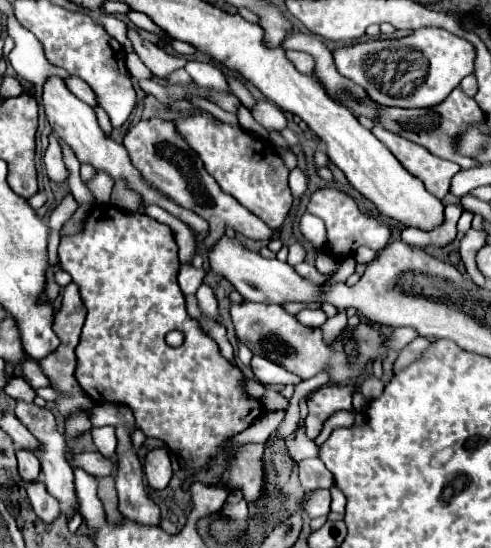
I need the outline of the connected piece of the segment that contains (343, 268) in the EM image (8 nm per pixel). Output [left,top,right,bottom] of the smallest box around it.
[324,257,356,286]

